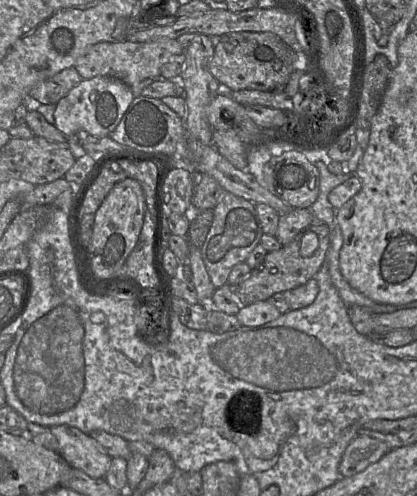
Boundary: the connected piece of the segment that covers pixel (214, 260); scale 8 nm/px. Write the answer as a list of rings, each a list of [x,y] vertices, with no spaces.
[[[224,191],[223,198],[213,209],[214,217],[201,247],[202,258],[215,288],[228,284],[232,268],[245,262],[264,234],[255,204],[231,192]]]

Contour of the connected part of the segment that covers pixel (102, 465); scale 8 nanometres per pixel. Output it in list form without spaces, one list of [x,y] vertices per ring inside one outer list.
[[[66,424],[50,427],[58,442],[58,452],[73,468],[92,478],[104,478],[112,458],[91,437],[76,427]]]

